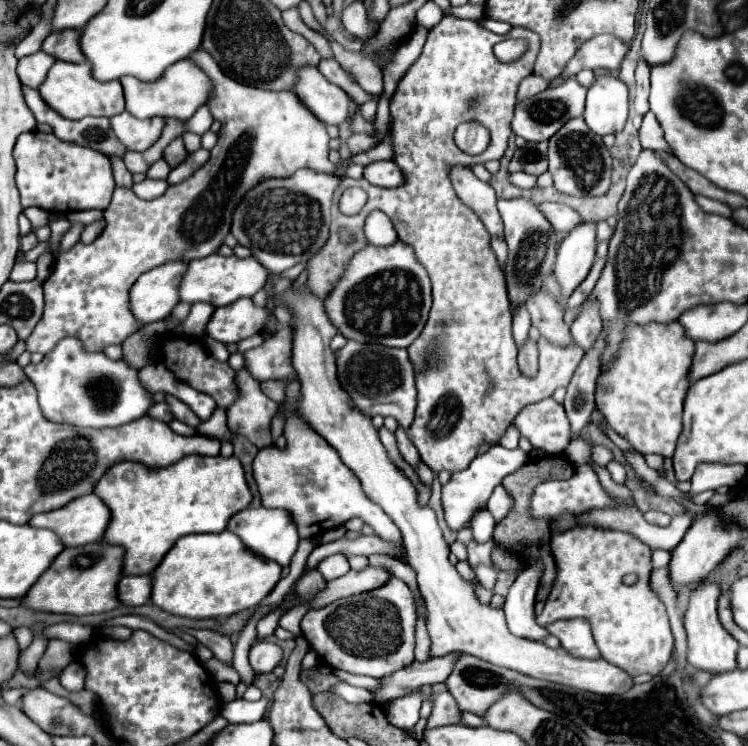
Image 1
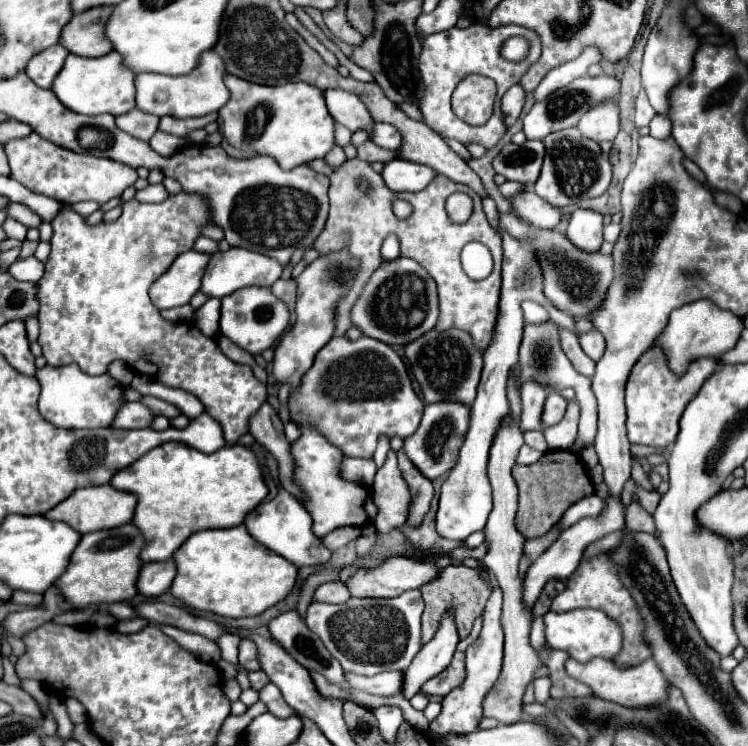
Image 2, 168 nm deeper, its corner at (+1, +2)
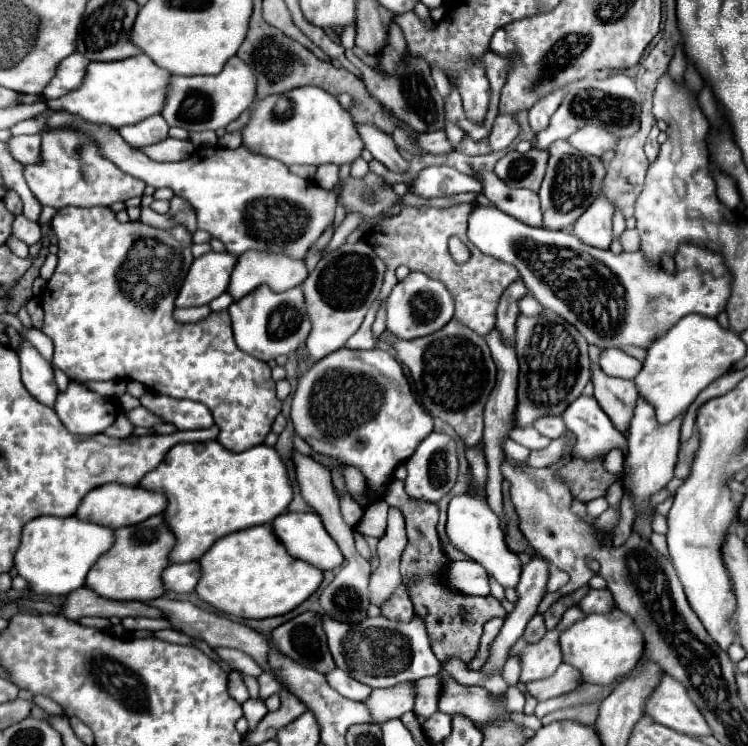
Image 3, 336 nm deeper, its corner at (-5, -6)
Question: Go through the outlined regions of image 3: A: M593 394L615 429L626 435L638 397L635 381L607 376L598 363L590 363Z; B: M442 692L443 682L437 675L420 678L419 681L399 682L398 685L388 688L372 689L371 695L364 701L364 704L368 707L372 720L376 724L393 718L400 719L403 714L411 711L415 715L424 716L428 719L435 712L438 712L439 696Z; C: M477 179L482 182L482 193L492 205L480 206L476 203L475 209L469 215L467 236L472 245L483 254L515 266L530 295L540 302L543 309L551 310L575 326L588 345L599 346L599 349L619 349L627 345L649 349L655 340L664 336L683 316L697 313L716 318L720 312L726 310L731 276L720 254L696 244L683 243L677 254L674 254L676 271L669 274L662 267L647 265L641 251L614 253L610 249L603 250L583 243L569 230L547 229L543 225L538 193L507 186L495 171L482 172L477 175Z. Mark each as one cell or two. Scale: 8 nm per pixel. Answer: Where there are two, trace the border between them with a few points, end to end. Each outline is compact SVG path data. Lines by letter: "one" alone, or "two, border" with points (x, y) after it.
A: one
B: two, border (416, 681), (415, 696), (412, 710)
C: two, border (492, 205), (494, 204), (502, 211), (524, 223), (543, 227)

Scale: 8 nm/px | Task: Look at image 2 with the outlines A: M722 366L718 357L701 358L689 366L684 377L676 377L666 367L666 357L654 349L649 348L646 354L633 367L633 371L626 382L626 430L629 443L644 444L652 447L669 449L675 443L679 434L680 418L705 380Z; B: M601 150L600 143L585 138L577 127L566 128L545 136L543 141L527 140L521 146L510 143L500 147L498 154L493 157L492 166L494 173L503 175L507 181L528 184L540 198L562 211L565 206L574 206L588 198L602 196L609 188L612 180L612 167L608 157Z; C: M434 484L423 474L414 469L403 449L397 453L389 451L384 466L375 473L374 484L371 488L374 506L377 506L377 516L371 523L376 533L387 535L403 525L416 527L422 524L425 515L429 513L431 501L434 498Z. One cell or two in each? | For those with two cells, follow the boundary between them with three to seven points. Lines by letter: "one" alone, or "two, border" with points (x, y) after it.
A: one
B: two, border (542, 141), (545, 153), (538, 177), (531, 186)
C: two, border (396, 453), (397, 468), (408, 488), (410, 496), (405, 518), (406, 524)

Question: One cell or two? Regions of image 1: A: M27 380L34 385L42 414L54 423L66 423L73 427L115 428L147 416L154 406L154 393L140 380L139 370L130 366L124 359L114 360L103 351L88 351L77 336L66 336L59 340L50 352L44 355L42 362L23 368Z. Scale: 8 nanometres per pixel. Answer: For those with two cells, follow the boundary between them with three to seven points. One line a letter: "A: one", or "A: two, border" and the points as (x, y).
A: one

